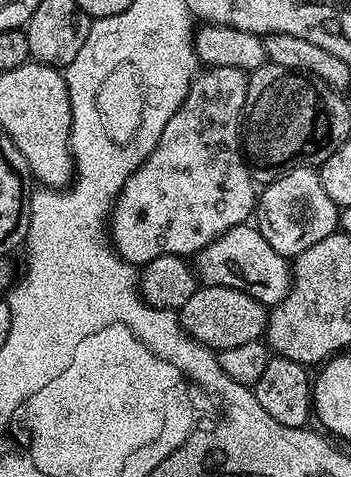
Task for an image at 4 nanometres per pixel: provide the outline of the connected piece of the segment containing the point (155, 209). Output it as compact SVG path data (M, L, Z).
M209 66L193 77L187 98L183 98L179 110L171 114L171 122L167 122L163 134L159 134L155 150L151 150L143 166L127 178L113 203L111 243L127 263L144 266L160 256L192 257L215 238L246 223L254 215L259 192L243 155L243 109L248 85L247 73L231 66Z

